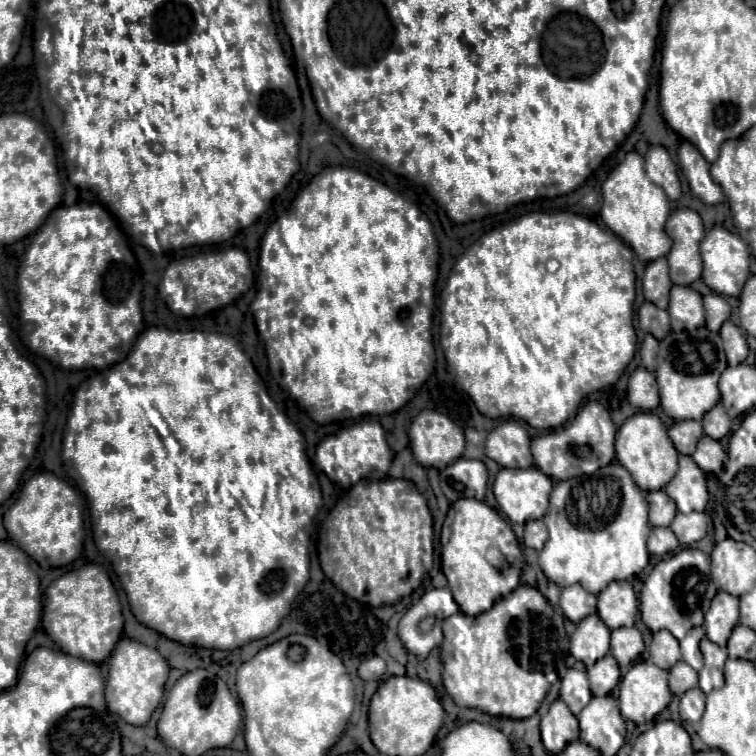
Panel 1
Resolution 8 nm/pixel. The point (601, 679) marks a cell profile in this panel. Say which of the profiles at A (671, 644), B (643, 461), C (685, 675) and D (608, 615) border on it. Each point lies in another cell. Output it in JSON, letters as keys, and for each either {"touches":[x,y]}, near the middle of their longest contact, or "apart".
{"A":"apart","B":"apart","C":"apart","D":"apart"}

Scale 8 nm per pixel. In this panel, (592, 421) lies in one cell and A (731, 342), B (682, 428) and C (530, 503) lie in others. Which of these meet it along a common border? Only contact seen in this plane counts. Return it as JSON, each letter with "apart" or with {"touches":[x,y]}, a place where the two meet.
{"A":"apart","B":"apart","C":{"touches":[544,473]}}

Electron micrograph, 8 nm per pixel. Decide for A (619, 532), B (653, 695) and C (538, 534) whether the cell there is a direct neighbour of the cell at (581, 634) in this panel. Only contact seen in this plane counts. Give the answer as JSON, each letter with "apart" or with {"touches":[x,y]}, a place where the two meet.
{"A":"apart","B":"apart","C":"apart"}

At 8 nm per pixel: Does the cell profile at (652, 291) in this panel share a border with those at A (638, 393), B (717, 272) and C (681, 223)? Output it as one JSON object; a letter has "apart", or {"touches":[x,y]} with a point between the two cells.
{"A":"apart","B":"apart","C":{"touches":[668,271]}}

